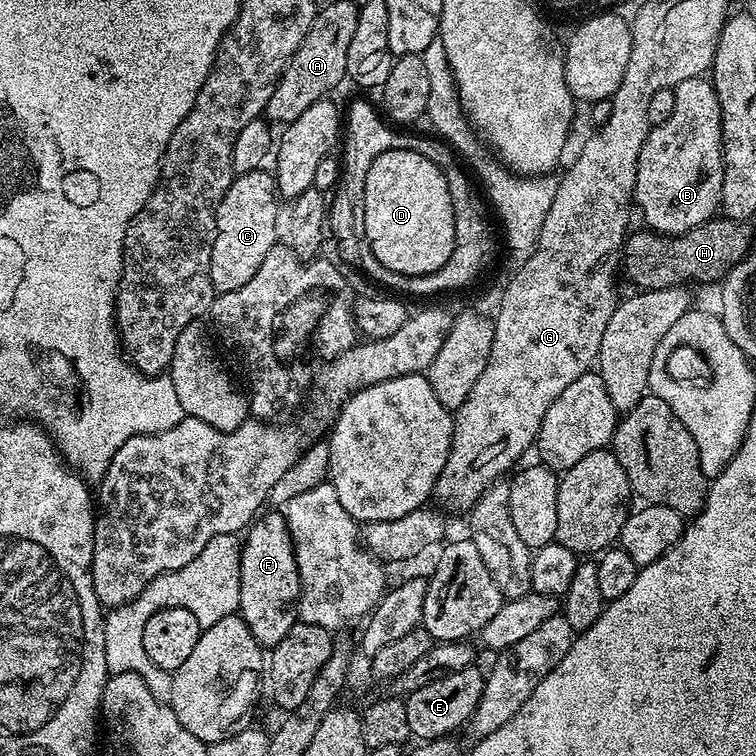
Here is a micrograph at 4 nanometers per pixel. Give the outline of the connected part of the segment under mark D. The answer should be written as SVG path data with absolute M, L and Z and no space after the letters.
M412 149L378 155L365 180L365 238L383 266L398 274L428 275L445 266L454 251L454 208L445 169Z

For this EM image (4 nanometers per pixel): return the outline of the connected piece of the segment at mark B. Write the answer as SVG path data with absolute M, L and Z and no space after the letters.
M704 76L686 78L686 82L678 82L674 90L674 114L670 114L666 122L649 127L642 154L638 154L634 204L638 212L644 215L648 223L645 225L653 232L671 238L713 219L722 198L723 168L722 118L718 94L711 79Z

